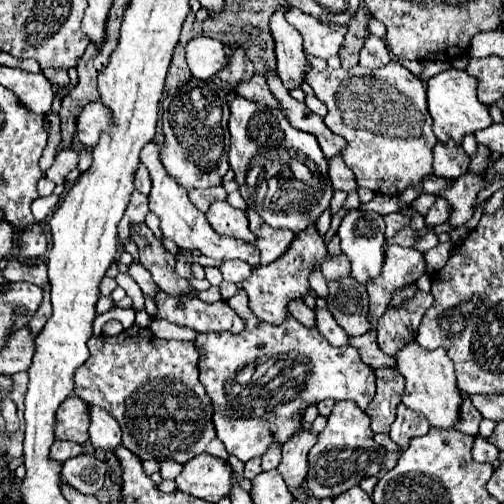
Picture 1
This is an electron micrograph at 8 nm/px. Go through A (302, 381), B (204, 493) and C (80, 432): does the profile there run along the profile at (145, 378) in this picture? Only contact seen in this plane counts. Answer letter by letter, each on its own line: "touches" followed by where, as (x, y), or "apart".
A: touches (210, 400)
B: touches (210, 455)
C: touches (80, 398)

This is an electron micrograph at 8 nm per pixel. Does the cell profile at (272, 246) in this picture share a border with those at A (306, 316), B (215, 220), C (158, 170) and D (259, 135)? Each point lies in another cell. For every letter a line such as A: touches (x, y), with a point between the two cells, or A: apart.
A: apart
B: touches (249, 228)
C: touches (259, 253)
D: touches (267, 223)

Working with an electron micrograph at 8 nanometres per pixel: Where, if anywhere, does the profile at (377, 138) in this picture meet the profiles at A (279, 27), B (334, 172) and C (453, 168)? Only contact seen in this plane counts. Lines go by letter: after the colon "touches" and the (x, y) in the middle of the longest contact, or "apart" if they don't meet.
A: touches (305, 73)
B: touches (350, 169)
C: touches (432, 156)

